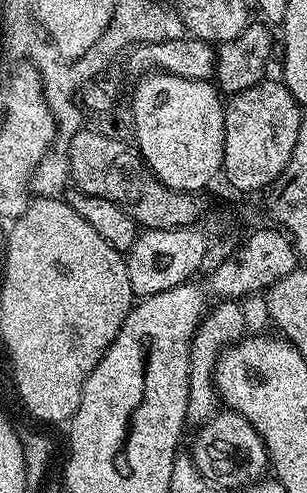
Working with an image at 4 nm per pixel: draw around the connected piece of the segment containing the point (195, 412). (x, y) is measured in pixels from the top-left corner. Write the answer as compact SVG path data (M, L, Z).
M223 299L218 302L215 310L204 312L203 320L195 328L191 340L191 366L189 367L189 403L187 404L188 422L195 427L202 427L211 420L220 404L218 392L215 388L215 365L219 362L219 354L237 341L243 340L247 329L247 317L238 300Z

